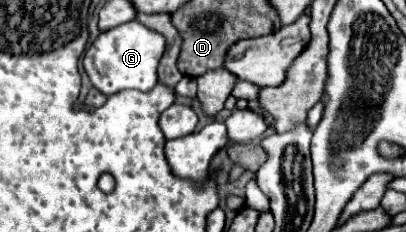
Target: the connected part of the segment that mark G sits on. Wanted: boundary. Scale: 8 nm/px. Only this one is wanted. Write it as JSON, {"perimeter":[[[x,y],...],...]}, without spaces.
{"perimeter":[[[132,20],[102,32],[84,56],[84,70],[96,90],[112,96],[120,90],[148,92],[156,86],[156,66],[164,52],[164,36]]]}

